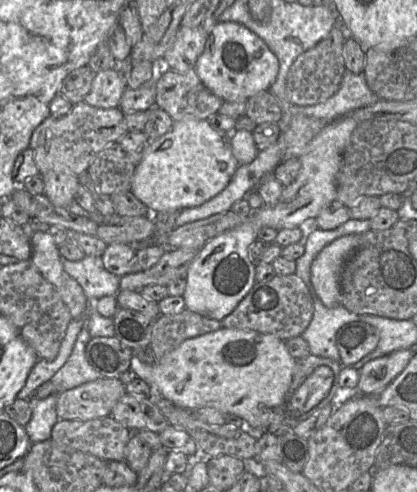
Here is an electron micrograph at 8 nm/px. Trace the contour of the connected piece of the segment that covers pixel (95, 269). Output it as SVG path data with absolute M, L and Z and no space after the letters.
M61 256L64 270L82 287L87 299L115 296L121 277L108 272L101 256L87 256L79 261L69 261Z

